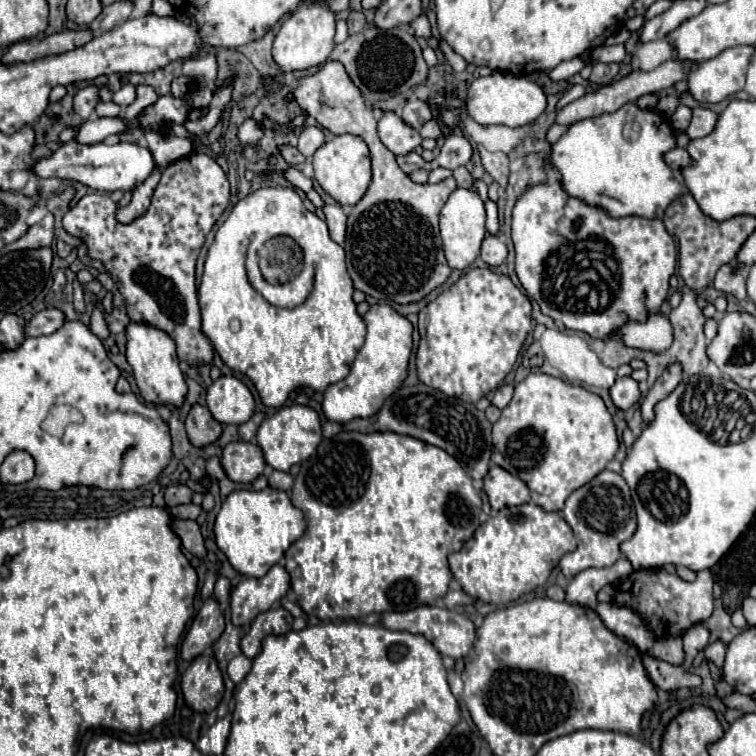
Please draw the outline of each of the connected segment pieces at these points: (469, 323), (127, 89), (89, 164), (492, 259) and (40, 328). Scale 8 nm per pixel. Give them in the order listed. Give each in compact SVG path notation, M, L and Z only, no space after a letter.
M471 269L459 277L447 291L443 291L435 301L431 301L423 315L427 321L427 351L417 353L417 375L419 379L443 391L445 395L477 403L481 397L489 395L511 371L517 361L519 349L531 329L531 303L521 293L521 289L505 275L493 273L491 269Z
M123 85L119 91L115 91L113 93L113 103L117 103L117 105L125 105L125 107L129 107L133 101L137 99L137 93L135 93L135 87L133 85Z
M77 141L63 143L55 153L49 157L41 157L31 165L31 173L35 173L41 179L47 177L59 177L59 179L73 179L79 181L95 191L133 191L137 185L141 185L149 173L155 169L153 155L149 149L139 147L137 143L95 143L95 145L81 145Z
M487 235L483 241L483 247L481 247L481 259L489 267L499 267L507 259L507 245L503 241L499 241L497 237Z
M45 309L37 313L33 319L29 319L25 333L27 337L39 337L39 335L51 335L65 323L65 313L59 309Z

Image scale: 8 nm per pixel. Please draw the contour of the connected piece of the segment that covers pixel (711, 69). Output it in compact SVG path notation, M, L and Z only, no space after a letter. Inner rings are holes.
M741 45L699 63L687 77L691 95L701 103L719 103L725 97L735 95L745 85L747 65L753 55L753 45Z

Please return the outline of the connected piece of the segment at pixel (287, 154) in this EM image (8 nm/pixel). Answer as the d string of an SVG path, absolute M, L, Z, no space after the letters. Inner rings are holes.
M279 145L279 155L289 163L289 165L299 165L305 161L305 157L299 153L297 147L291 145Z

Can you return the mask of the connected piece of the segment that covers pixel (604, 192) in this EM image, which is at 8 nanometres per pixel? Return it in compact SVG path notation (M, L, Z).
M627 103L627 107L621 107L615 113L573 123L567 133L551 145L547 165L561 173L559 183L571 197L603 209L609 217L639 215L645 219L661 219L669 203L685 191L683 175L663 161L663 155L671 149L675 149L675 131L671 129L669 119L657 109L639 109L635 103Z

